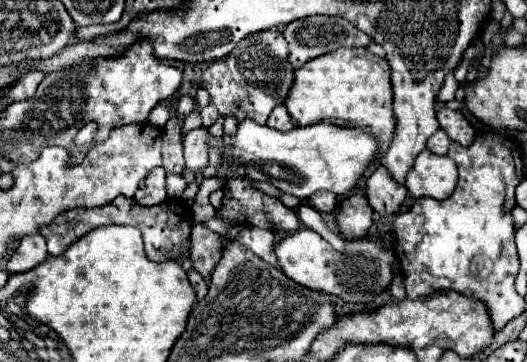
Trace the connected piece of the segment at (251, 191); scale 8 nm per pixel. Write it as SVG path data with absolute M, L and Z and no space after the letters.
M231 178L231 180L225 180L223 188L225 188L223 208L217 212L217 216L229 218L229 220L235 220L235 222L245 222L249 226L269 228L269 230L283 230L283 232L299 230L297 214L291 208L283 206L283 202L279 198L273 198L273 196L269 196L265 192L255 190L253 184L251 184L251 178Z

